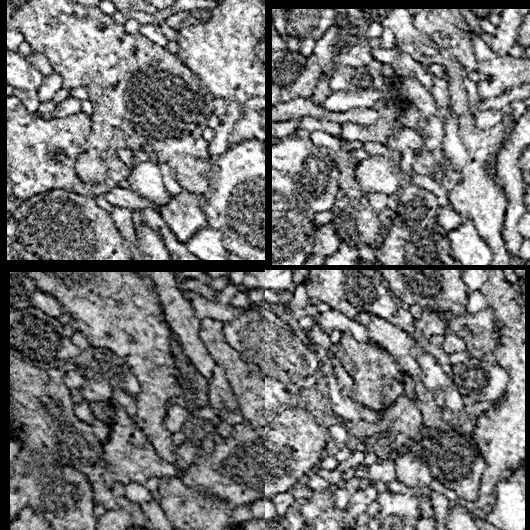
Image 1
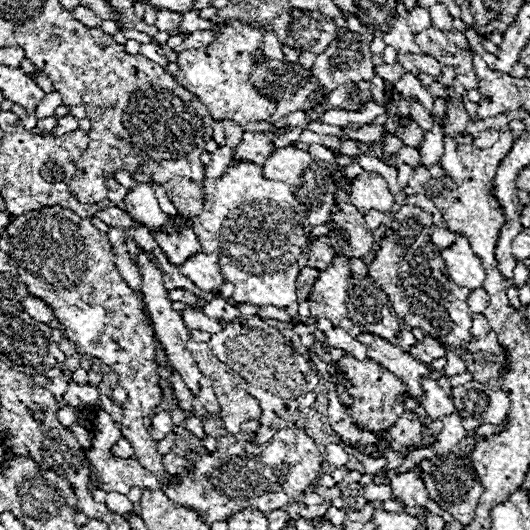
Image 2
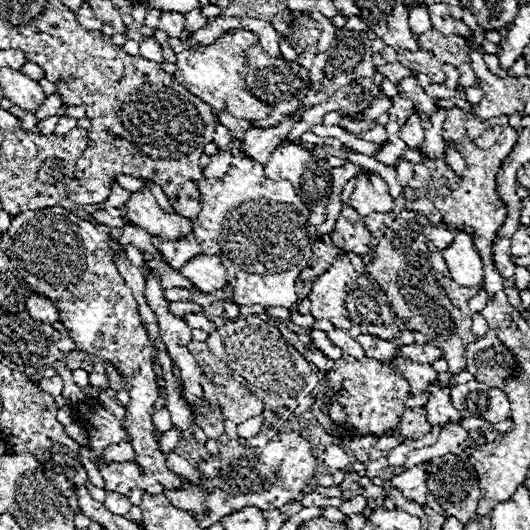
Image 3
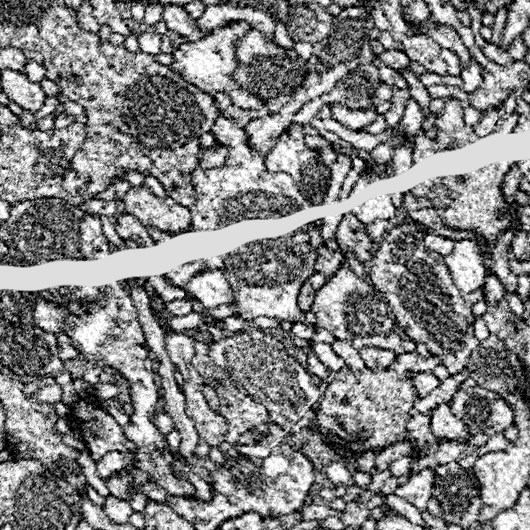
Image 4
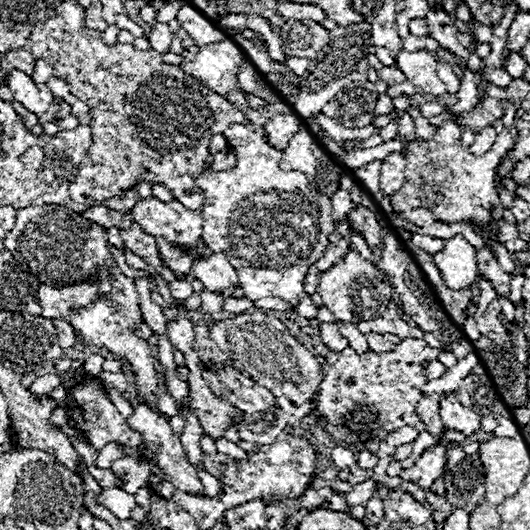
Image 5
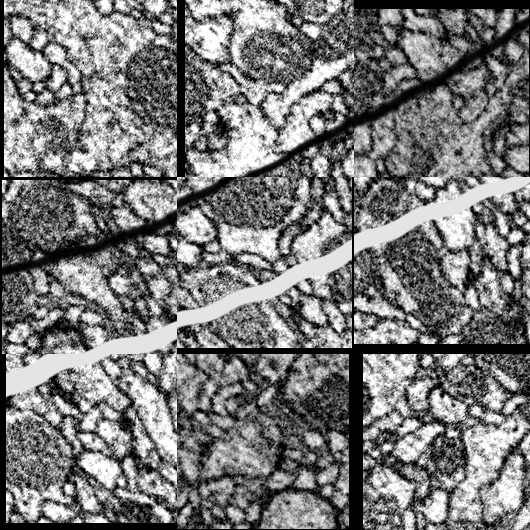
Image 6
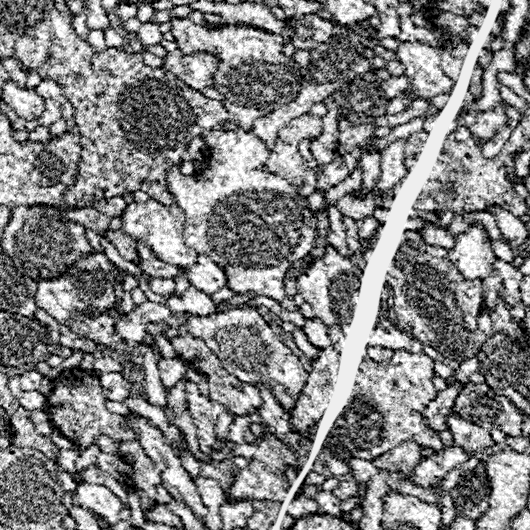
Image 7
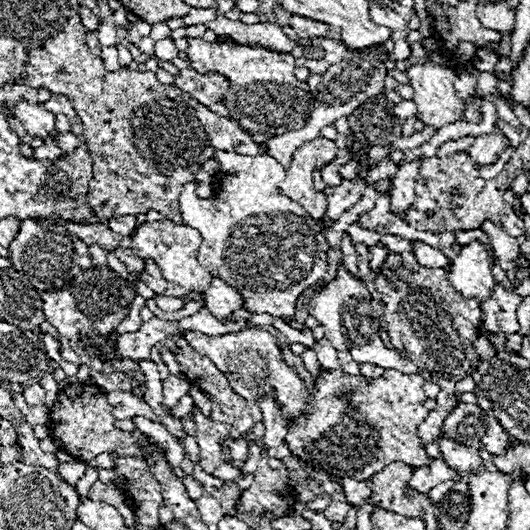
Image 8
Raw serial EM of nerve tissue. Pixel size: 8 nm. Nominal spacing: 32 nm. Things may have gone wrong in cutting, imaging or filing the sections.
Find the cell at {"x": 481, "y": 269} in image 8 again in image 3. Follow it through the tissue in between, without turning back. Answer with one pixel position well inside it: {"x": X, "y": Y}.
{"x": 466, "y": 268}

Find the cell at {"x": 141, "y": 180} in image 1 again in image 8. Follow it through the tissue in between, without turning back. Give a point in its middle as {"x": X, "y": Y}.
{"x": 175, "y": 249}

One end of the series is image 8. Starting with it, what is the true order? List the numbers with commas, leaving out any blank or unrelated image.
8, 7, 6, 5, 4, 3, 2, 1

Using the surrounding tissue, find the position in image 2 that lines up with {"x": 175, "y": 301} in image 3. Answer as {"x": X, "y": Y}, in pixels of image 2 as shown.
{"x": 175, "y": 301}

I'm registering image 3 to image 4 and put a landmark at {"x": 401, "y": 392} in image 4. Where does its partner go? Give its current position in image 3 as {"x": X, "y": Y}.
{"x": 399, "y": 382}

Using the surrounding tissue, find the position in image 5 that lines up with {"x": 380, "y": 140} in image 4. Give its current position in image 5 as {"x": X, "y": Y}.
{"x": 372, "y": 155}

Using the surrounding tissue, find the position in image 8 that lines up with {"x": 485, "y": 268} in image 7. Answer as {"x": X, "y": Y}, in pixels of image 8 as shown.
{"x": 482, "y": 290}

